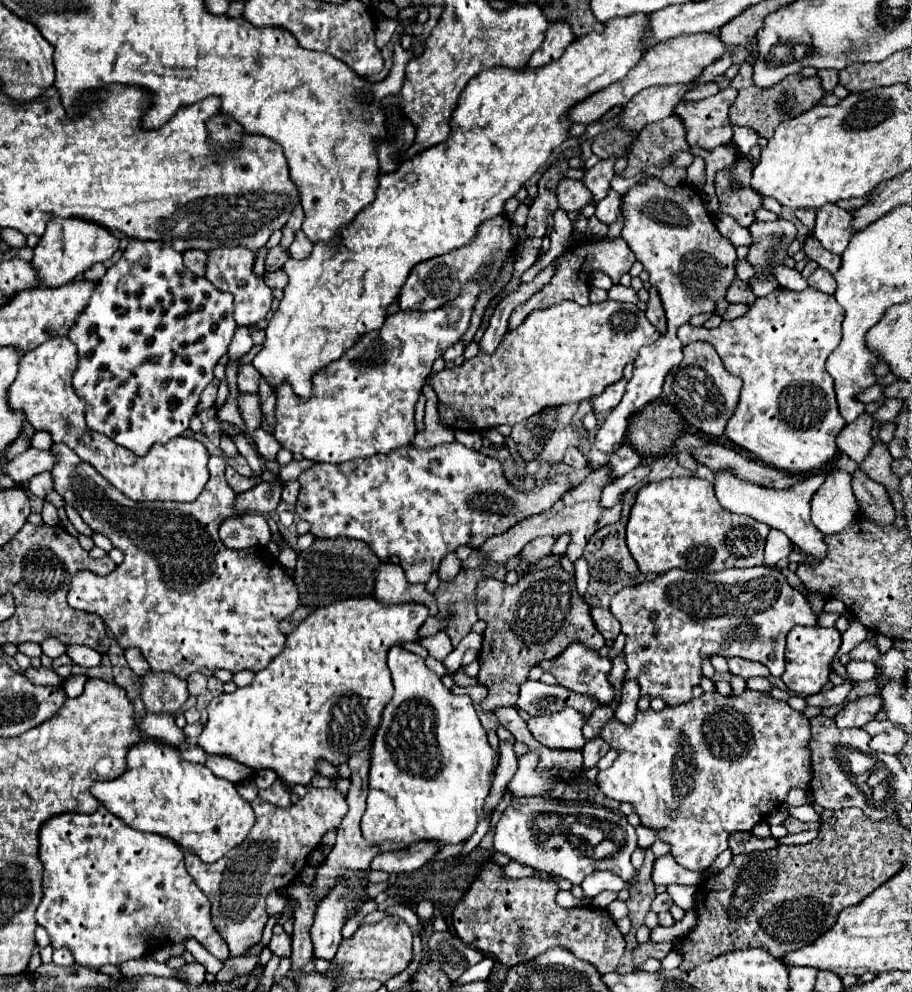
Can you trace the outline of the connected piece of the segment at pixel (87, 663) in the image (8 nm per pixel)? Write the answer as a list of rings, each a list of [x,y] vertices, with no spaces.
[[[69,645],[66,655],[72,659],[72,663],[80,667],[96,667],[98,665],[98,653],[85,645]]]

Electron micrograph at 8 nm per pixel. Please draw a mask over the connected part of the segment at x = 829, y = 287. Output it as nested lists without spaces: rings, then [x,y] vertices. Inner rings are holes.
[[[816,269],[810,277],[808,277],[808,285],[822,291],[822,293],[834,293],[836,291],[836,281],[834,277],[824,271],[824,269]]]

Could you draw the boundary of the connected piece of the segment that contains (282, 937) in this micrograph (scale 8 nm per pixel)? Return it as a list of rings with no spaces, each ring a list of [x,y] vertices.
[[[282,925],[274,927],[274,935],[272,935],[272,941],[268,947],[278,957],[290,957],[292,955],[292,939],[284,933]]]

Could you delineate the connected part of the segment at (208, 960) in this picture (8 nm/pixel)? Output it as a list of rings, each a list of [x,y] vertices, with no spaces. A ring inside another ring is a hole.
[[[194,939],[190,941],[184,941],[184,947],[198,959],[198,963],[202,963],[206,969],[208,969],[208,973],[212,973],[212,975],[216,975],[220,969],[222,969],[222,961],[220,959],[216,959],[214,955],[210,955],[202,945],[198,945]]]

